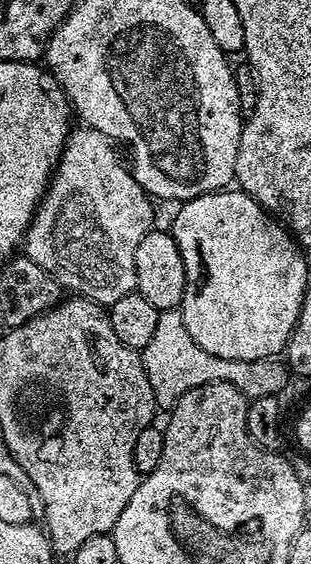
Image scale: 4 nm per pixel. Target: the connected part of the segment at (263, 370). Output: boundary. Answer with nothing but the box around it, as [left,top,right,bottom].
[141,309,289,409]

